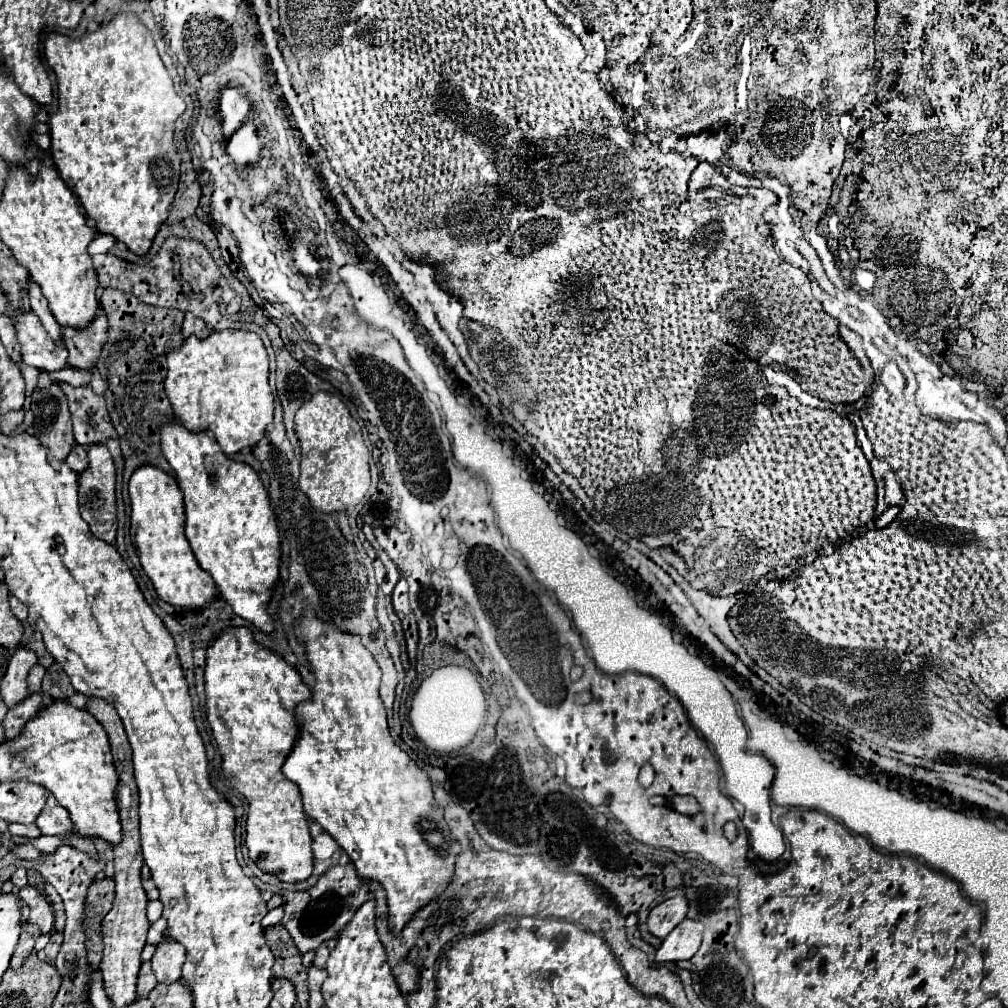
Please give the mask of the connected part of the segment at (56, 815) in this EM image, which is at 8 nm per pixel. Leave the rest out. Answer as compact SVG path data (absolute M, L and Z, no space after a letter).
M51 793L47 795L47 803L45 803L45 807L39 813L35 823L37 823L37 827L41 829L43 835L57 835L63 841L67 837L67 831L73 829L69 813L63 807L59 807L59 803L55 801L55 797Z

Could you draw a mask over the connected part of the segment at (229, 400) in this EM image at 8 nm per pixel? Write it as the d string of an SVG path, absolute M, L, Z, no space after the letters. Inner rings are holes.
M219 331L211 333L207 339L189 337L183 345L167 355L167 379L165 393L171 401L173 413L185 429L197 431L213 431L217 443L227 455L239 453L243 447L255 447L267 427L273 423L275 399L269 387L269 357L263 347L263 341L257 333L251 331Z

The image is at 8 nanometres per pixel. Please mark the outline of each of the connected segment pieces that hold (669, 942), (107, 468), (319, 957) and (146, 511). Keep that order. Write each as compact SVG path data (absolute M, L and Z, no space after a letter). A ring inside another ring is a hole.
M693 919L681 921L663 939L655 955L655 963L667 963L667 961L675 963L675 961L691 959L701 945L701 937L703 937L703 925L699 921L693 921Z
M105 445L89 447L89 469L79 475L81 517L89 523L91 533L105 543L115 545L117 535L117 503L115 503L115 463Z
M331 939L331 941L323 943L323 947L319 947L319 949L315 951L315 961L313 961L313 965L315 965L317 969L325 969L327 957L329 957L329 953L331 953L331 949L333 949L333 947L335 947L335 939Z
M151 465L139 467L129 481L131 495L131 527L135 529L135 543L141 559L141 567L149 575L159 599L173 607L203 609L215 599L215 581L203 571L185 537L183 521L183 493L177 481L161 469Z

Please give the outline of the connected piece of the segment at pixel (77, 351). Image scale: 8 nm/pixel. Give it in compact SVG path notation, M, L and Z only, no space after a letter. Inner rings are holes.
M99 313L97 319L87 329L63 329L63 341L69 351L69 365L91 371L97 361L99 353L103 351L107 343L107 317L105 313Z

